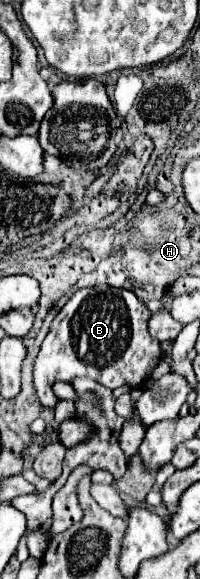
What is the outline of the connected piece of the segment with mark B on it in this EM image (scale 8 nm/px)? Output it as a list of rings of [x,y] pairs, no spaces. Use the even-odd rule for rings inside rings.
[[[94,286],[94,288],[84,288],[78,290],[66,306],[58,312],[58,316],[52,320],[50,332],[42,342],[42,348],[36,356],[34,362],[34,384],[38,398],[42,406],[46,408],[56,408],[58,396],[54,394],[54,384],[60,382],[72,382],[74,378],[92,378],[106,388],[114,390],[118,386],[140,386],[148,378],[148,368],[154,368],[158,360],[162,358],[162,346],[160,342],[150,334],[148,330],[148,320],[152,312],[146,308],[146,304],[130,290],[126,288],[114,288],[114,286]]]

